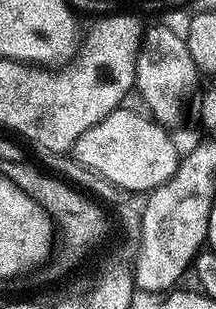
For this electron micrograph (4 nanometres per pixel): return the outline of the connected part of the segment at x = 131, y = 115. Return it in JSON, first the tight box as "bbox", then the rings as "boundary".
{"bbox":[73,110,181,193],"boundary":[[[123,110],[110,111],[101,121],[97,121],[97,125],[81,133],[73,148],[73,158],[82,167],[113,181],[113,185],[123,188],[124,192],[150,193],[179,172],[181,151],[175,148],[171,140],[172,132],[163,124],[146,114],[143,116],[135,111]]]}

